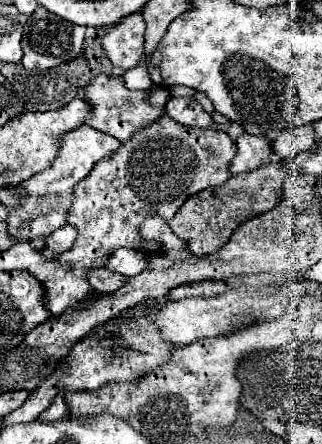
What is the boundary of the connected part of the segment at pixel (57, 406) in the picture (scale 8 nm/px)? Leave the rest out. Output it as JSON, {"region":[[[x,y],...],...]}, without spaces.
{"region":[[[59,394],[59,396],[51,402],[51,406],[41,414],[41,420],[45,420],[45,422],[55,422],[55,420],[65,418],[67,412],[69,412],[69,406],[67,406],[67,402],[65,402],[65,394]]]}

